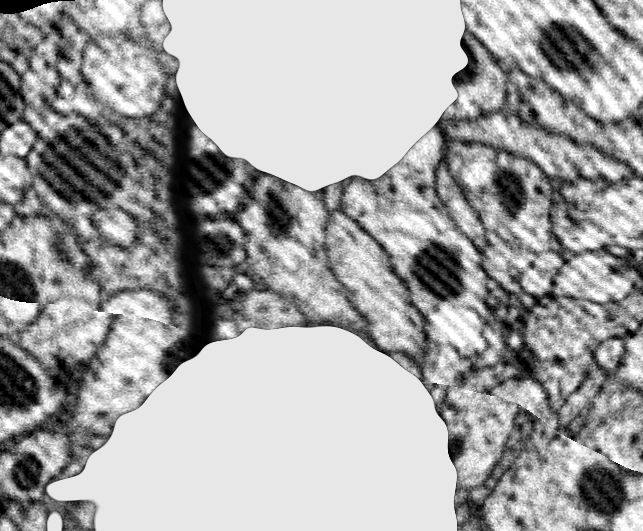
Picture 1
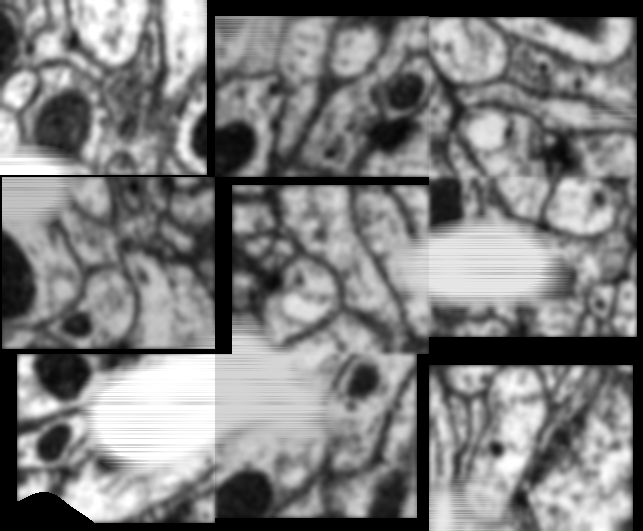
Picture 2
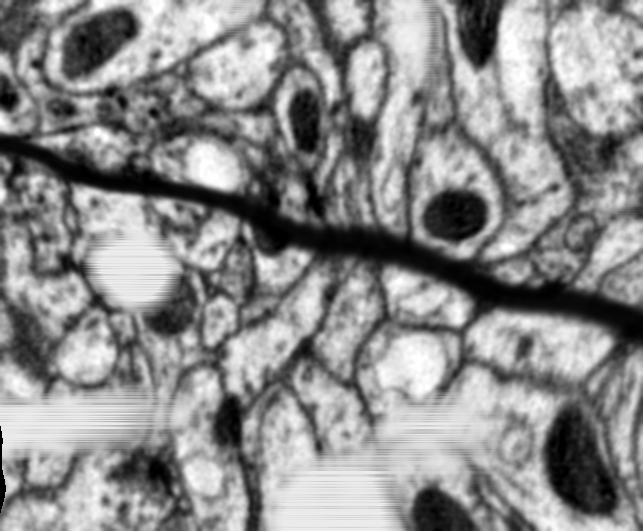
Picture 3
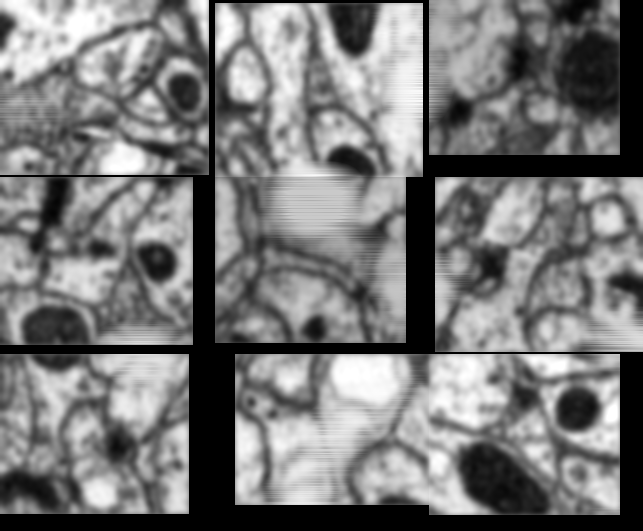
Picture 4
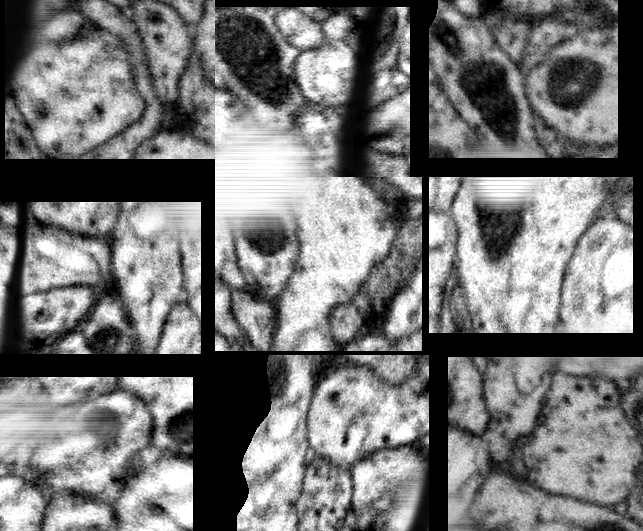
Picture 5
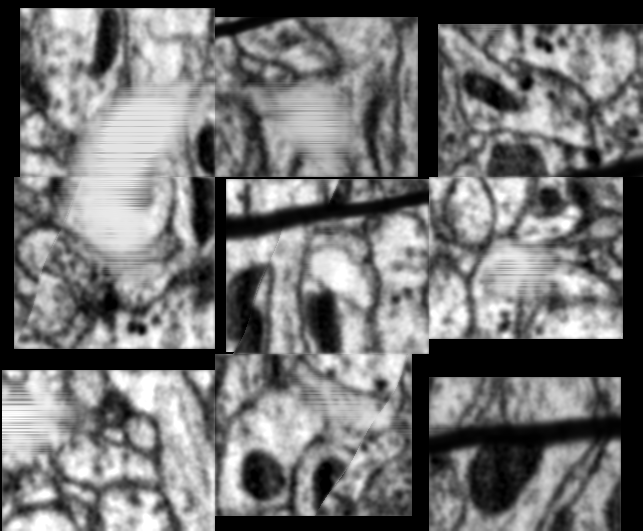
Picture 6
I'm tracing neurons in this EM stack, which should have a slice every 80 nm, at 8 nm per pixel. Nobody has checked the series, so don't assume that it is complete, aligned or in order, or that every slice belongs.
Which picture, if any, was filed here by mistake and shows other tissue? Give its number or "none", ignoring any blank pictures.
none

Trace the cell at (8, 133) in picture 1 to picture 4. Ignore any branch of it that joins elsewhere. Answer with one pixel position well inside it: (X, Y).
(544, 110)

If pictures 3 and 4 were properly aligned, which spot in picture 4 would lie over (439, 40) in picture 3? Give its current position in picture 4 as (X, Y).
(313, 41)

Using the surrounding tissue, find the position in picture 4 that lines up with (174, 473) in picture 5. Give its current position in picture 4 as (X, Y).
(359, 365)

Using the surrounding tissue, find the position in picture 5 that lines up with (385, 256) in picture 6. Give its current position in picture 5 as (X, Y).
(22, 528)

